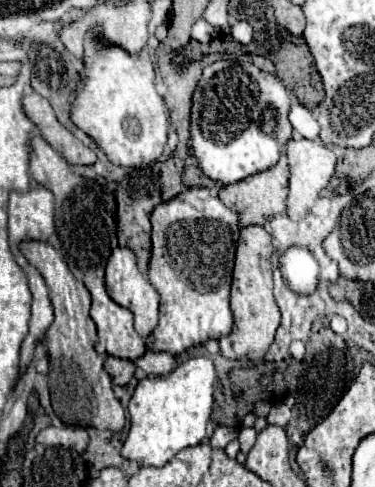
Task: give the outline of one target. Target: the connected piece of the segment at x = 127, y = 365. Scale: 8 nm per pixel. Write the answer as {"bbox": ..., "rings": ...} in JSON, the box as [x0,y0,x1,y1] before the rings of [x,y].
{"bbox":[104,357,136,387],"rings":[[[106,357],[104,367],[110,373],[112,383],[122,385],[122,387],[130,383],[130,379],[134,375],[134,369],[136,369],[132,361],[122,361],[122,359],[116,359],[116,357]]]}

